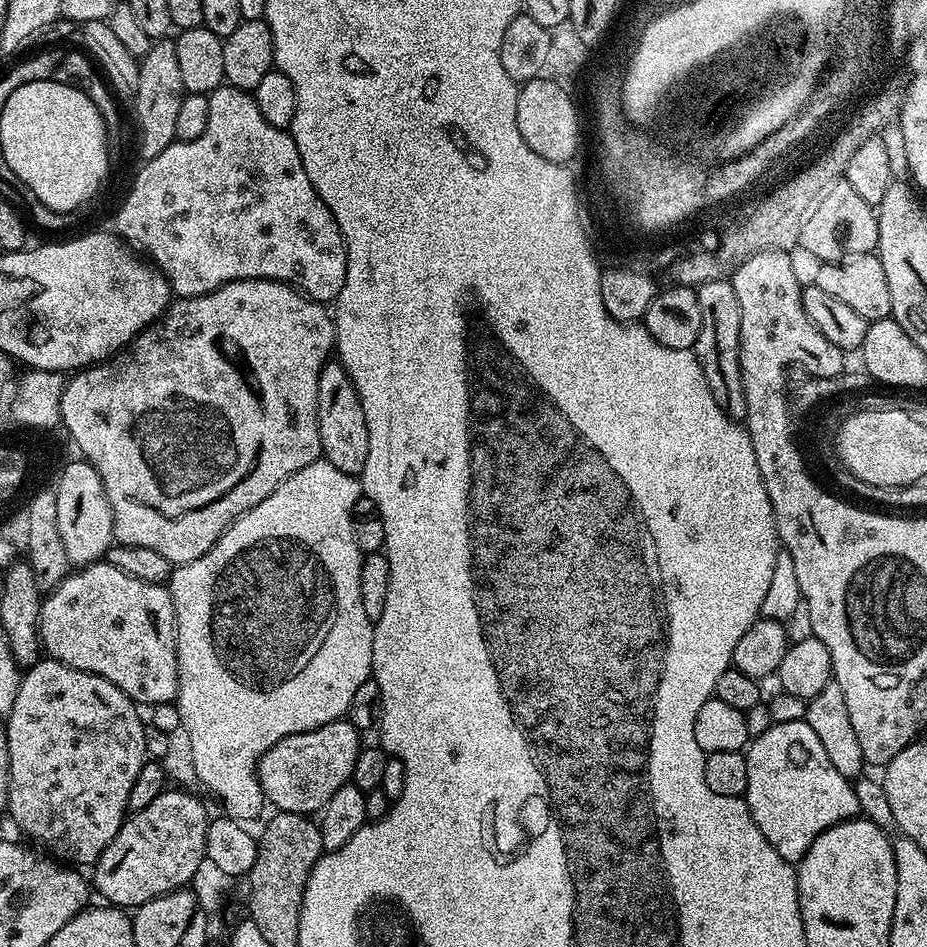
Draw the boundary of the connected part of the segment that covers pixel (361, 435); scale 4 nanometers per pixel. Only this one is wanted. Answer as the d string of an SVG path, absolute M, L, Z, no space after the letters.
M329 362L320 371L316 417L318 418L320 451L323 459L338 466L338 470L346 474L359 477L367 469L368 451L370 450L366 414L362 414L362 402L358 398L358 390L354 382L338 362Z

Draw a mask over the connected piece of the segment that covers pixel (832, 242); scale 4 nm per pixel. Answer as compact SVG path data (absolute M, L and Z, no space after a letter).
M848 180L836 184L819 199L819 204L809 213L808 221L803 224L798 245L799 251L809 252L816 262L839 262L854 256L866 256L875 253L879 247L877 209L863 201Z

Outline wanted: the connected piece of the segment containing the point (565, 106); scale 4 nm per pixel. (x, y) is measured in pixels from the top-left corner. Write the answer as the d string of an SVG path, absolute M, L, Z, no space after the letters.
M525 80L518 88L518 131L526 138L526 146L534 154L542 154L555 164L567 165L568 159L580 148L580 116L576 104L568 97L567 87L554 80Z

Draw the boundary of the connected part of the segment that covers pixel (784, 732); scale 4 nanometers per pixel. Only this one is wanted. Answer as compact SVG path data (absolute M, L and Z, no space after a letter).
M805 720L773 723L766 734L755 737L746 749L748 809L766 834L766 842L789 862L799 862L806 850L830 826L861 815L858 797L849 777L838 774Z

